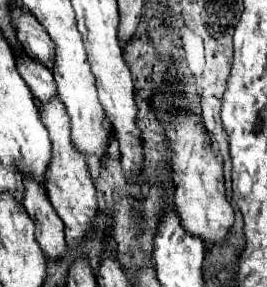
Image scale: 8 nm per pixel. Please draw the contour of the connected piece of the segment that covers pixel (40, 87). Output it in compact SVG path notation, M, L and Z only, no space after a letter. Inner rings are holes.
M31 58L17 62L17 68L19 68L19 74L23 76L23 80L27 82L29 90L33 92L33 96L39 102L49 102L51 98L57 96L57 84L55 84L51 70L47 70L45 66L39 66Z

